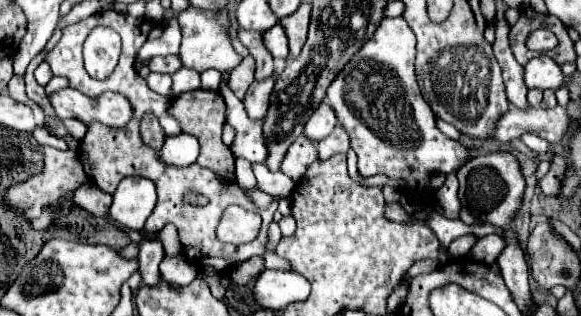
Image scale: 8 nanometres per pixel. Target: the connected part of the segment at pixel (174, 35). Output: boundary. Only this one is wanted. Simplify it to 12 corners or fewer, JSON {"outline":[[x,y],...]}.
{"outline":[[170,19],[156,41],[146,41],[140,59],[154,55],[177,55],[181,30]]}

